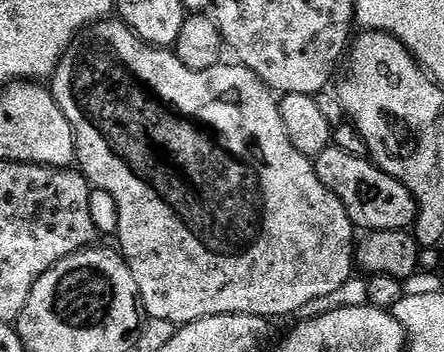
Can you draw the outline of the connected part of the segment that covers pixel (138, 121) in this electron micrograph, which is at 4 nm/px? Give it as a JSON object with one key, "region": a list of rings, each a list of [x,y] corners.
{"region":[[[110,16],[86,26],[85,29],[74,38],[73,43],[65,50],[65,55],[59,60],[57,70],[51,76],[53,98],[59,104],[61,111],[67,116],[67,120],[71,124],[73,135],[77,141],[76,165],[98,191],[100,191],[99,189],[106,190],[106,192],[117,201],[117,238],[121,241],[119,253],[121,257],[125,259],[125,263],[131,268],[131,276],[135,276],[135,284],[139,284],[141,305],[144,313],[148,315],[149,318],[154,318],[155,320],[171,321],[177,328],[186,326],[188,322],[203,320],[207,316],[219,316],[220,314],[254,314],[266,320],[281,318],[284,314],[293,316],[296,315],[299,308],[303,308],[303,304],[308,304],[310,300],[315,300],[319,296],[327,296],[330,292],[335,292],[337,289],[343,288],[343,284],[347,284],[347,280],[354,277],[355,274],[355,237],[353,238],[353,234],[355,235],[355,227],[353,221],[349,219],[349,213],[343,208],[339,196],[335,196],[335,192],[331,192],[322,184],[317,175],[316,165],[314,165],[310,159],[305,158],[299,153],[295,148],[295,144],[291,144],[291,140],[287,136],[287,128],[283,126],[281,107],[278,99],[275,97],[274,91],[265,85],[265,82],[258,74],[251,72],[244,64],[232,65],[233,66],[222,64],[215,68],[207,68],[206,70],[192,70],[191,68],[187,68],[187,64],[183,64],[183,60],[179,60],[172,49],[152,46],[149,42],[144,42],[130,26],[125,25],[124,22],[118,20],[116,17]]]}

